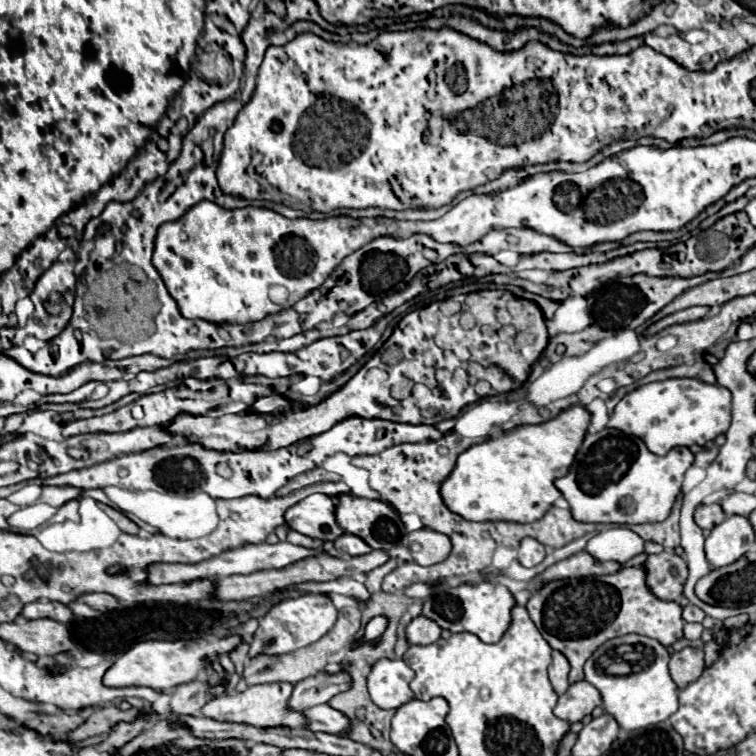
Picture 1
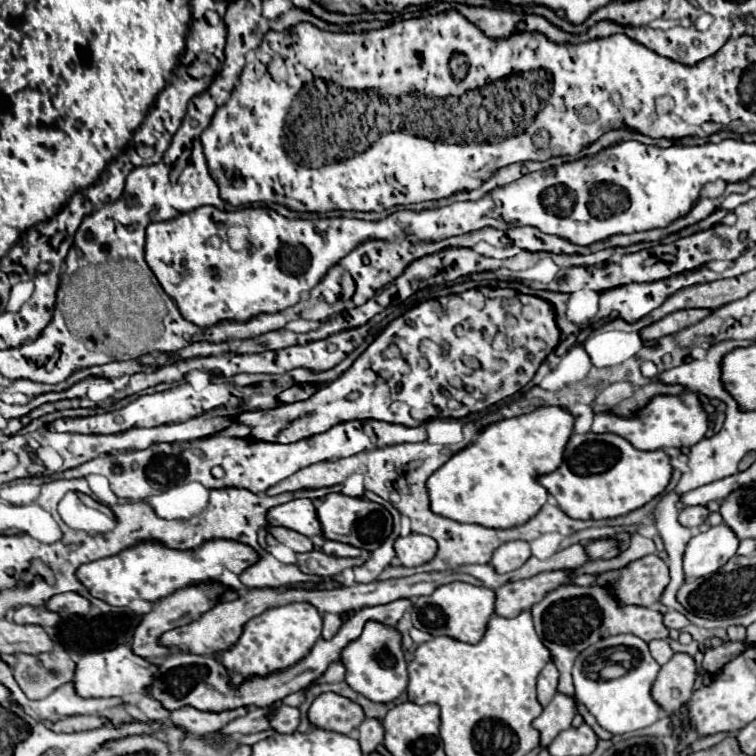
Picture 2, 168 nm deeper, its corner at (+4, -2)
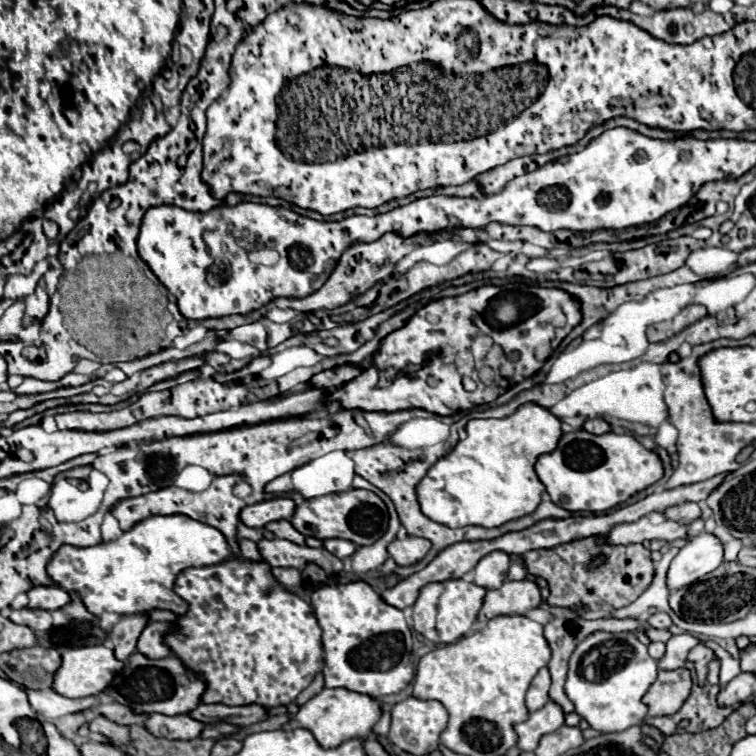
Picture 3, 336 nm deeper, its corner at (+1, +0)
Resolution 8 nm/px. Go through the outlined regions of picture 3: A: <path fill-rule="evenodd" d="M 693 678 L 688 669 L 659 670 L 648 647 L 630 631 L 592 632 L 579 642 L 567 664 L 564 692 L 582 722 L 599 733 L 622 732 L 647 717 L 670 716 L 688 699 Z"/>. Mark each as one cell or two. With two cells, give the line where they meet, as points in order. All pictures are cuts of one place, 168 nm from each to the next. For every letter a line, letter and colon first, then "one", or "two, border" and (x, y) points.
A: two, border (659, 670), (641, 696), (641, 701), (646, 706), (647, 716)

